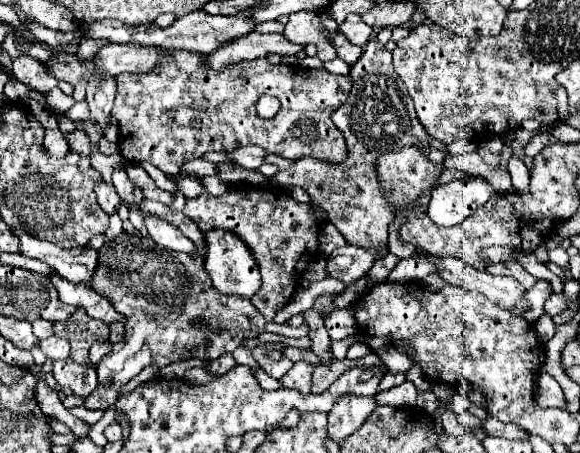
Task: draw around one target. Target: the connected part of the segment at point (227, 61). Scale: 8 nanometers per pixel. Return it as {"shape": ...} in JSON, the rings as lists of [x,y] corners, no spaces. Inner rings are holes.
{"shape":[[[250,31],[248,35],[242,35],[238,39],[232,39],[230,43],[222,43],[218,51],[206,55],[206,65],[212,67],[212,71],[220,71],[224,67],[230,67],[234,63],[240,63],[244,59],[258,59],[268,53],[278,55],[296,55],[302,51],[302,45],[290,43],[284,35],[262,35],[256,31]]]}

